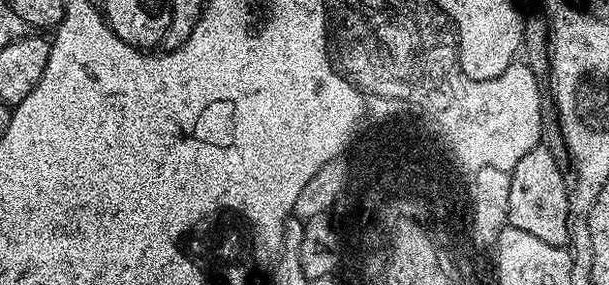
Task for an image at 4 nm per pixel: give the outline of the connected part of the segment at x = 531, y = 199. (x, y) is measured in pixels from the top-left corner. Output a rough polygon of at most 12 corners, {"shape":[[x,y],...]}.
{"shape":[[545,145],[509,172],[508,226],[569,242],[569,188]]}

